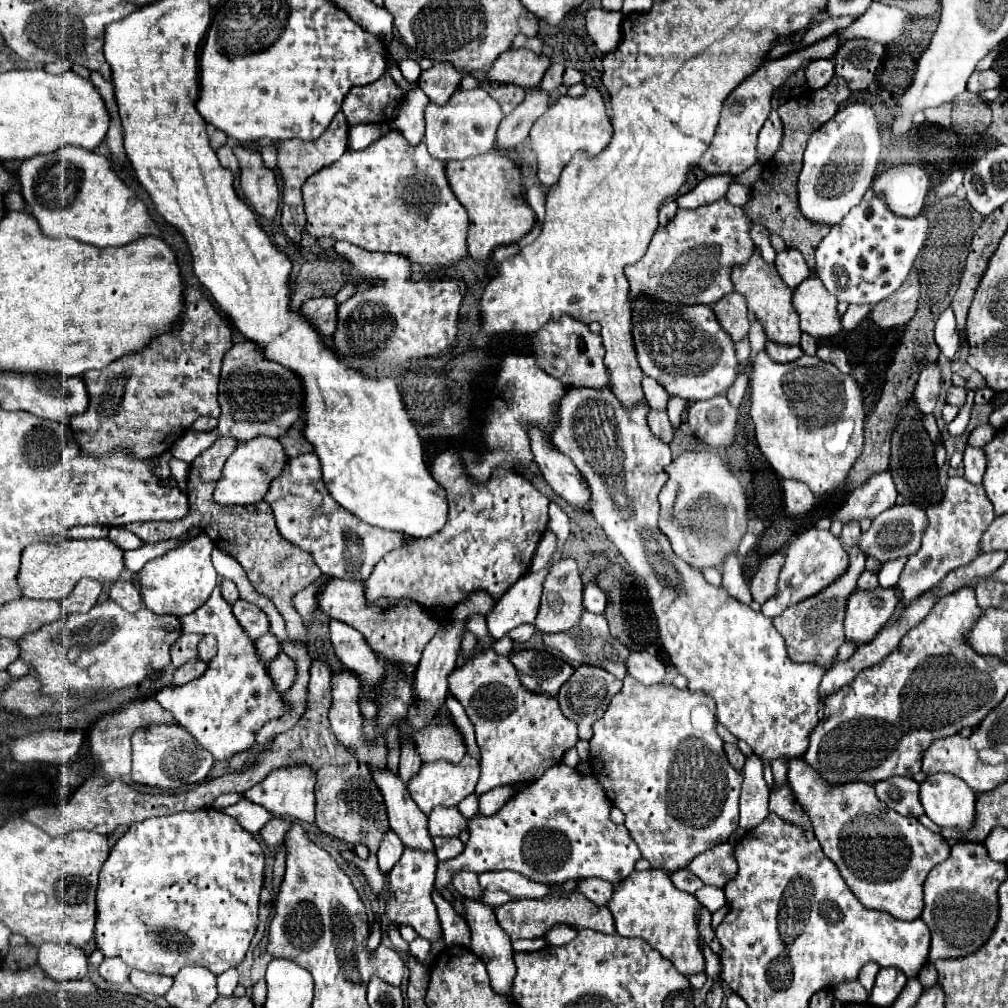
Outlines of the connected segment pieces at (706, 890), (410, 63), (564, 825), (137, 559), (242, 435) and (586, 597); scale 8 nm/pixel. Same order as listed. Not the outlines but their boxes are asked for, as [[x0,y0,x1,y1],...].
[[694,886,726,914],[400,58,422,82],[436,764,642,890],[124,534,190,572],[170,342,304,464],[582,582,606,614]]

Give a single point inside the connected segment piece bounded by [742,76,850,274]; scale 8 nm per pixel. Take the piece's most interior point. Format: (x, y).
(772, 202)

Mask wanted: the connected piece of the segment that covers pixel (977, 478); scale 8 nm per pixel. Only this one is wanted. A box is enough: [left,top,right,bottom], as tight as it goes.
[964,446,986,484]

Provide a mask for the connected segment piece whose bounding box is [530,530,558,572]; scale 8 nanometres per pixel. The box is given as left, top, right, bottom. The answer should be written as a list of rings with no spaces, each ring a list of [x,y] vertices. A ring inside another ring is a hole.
[[[546,530],[544,538],[540,540],[538,548],[536,548],[536,554],[532,558],[532,566],[530,566],[530,572],[538,572],[542,568],[546,568],[546,564],[550,562],[550,558],[554,556],[558,548],[558,540],[556,540],[556,534],[552,530]]]

